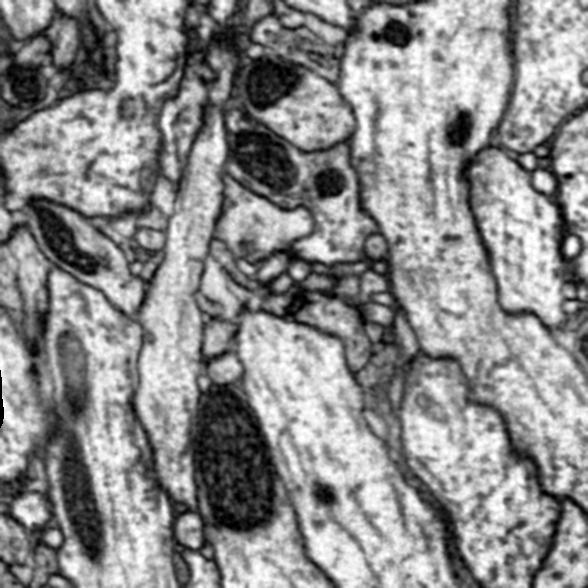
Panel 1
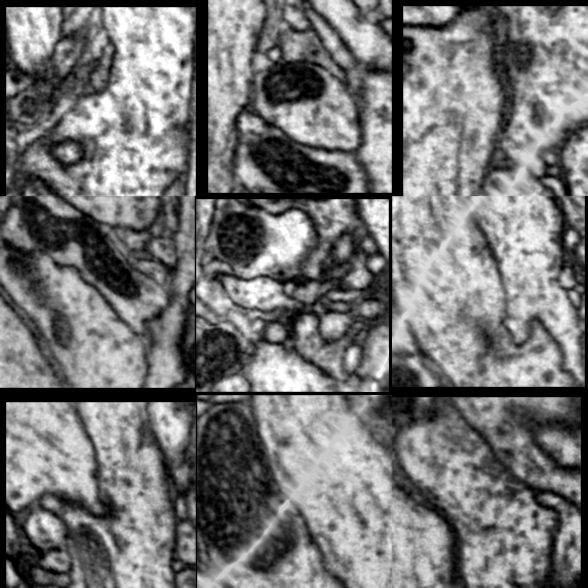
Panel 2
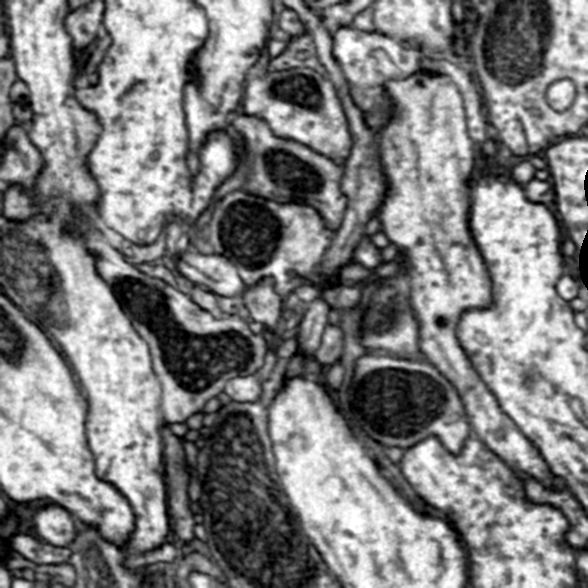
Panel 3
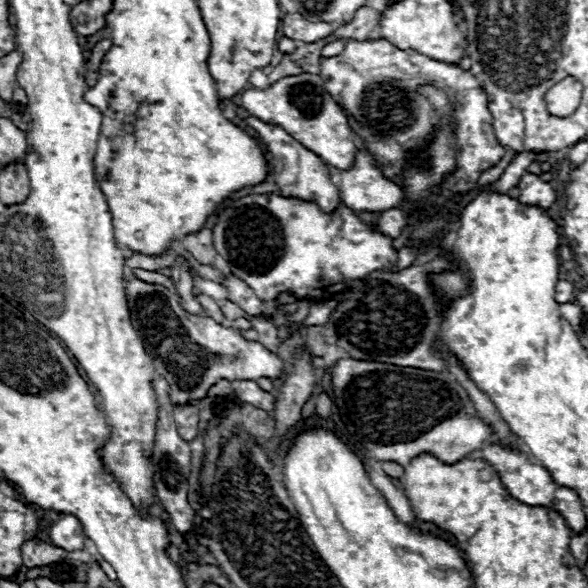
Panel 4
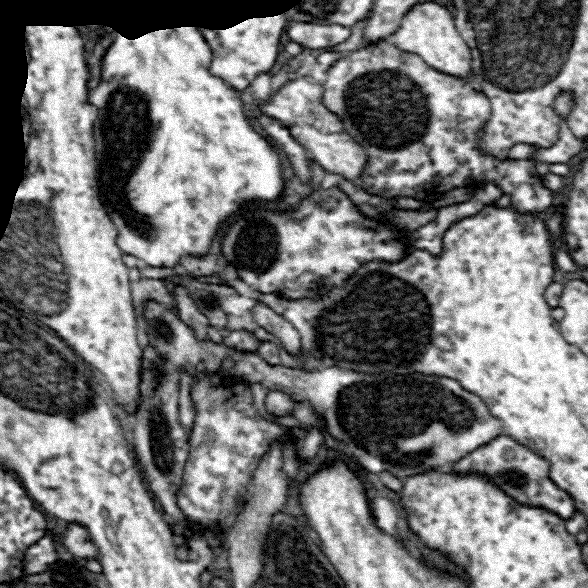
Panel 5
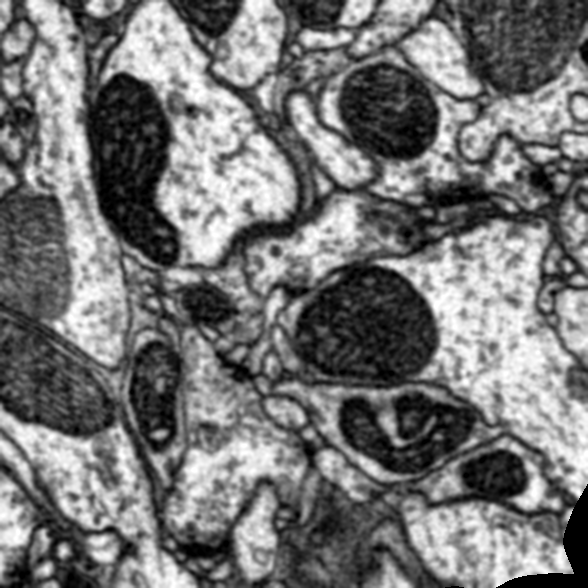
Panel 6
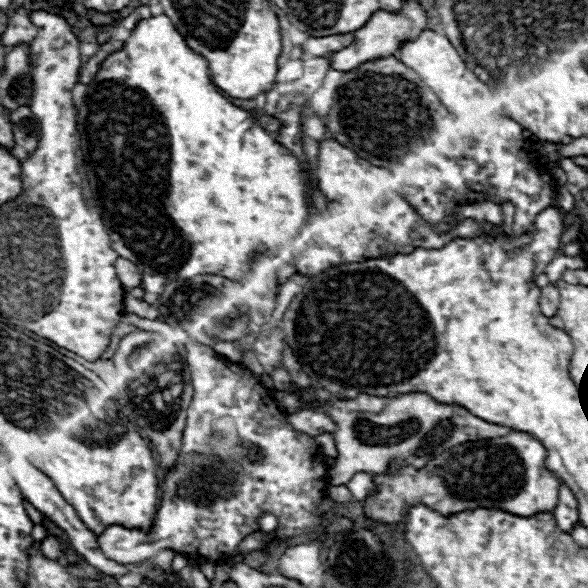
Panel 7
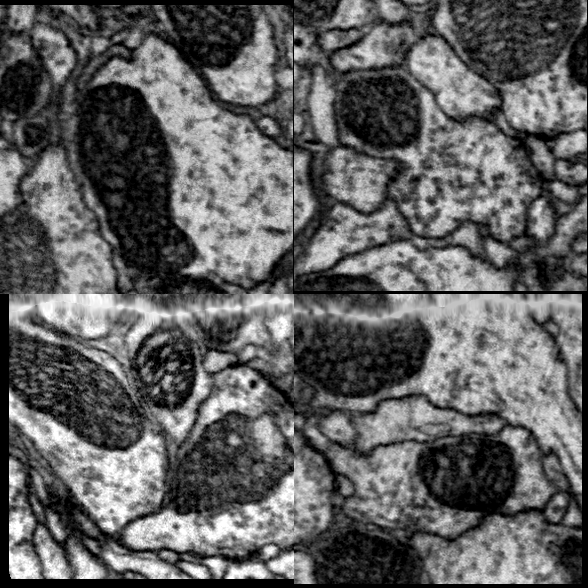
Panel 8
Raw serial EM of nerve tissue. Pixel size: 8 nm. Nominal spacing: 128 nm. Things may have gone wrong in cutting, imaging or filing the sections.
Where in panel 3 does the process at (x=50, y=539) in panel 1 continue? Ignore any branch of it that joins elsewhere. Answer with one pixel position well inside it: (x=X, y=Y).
(x=42, y=554)

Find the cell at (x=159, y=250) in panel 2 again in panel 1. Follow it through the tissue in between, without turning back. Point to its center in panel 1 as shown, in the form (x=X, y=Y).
(x=151, y=240)

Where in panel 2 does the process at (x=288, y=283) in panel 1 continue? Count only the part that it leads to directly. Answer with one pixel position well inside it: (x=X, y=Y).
(x=262, y=293)

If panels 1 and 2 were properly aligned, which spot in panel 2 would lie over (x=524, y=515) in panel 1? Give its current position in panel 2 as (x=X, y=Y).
(x=519, y=516)

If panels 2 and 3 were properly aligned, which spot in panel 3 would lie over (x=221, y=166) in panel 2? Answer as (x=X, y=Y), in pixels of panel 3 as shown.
(x=212, y=166)

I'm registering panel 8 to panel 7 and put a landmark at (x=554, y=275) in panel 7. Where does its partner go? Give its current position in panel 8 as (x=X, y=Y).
(x=542, y=276)

